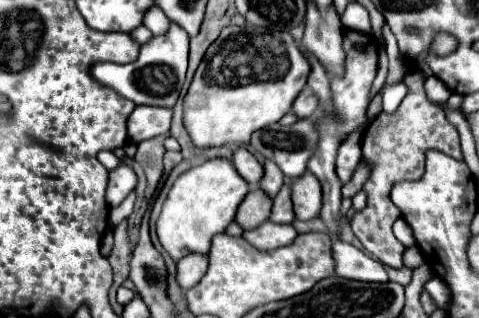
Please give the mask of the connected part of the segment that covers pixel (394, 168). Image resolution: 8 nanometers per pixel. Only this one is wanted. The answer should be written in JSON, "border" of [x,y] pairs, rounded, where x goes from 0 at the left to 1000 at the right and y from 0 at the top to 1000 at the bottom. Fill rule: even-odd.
{"border":[[[864,198],[852,201],[850,230],[841,255],[852,270],[852,299],[843,305],[839,330],[823,362],[797,368],[797,399],[785,406],[785,381],[772,387],[764,425],[756,437],[756,494],[768,500],[781,531],[760,582],[768,607],[768,645],[735,682],[735,726],[756,758],[756,770],[802,833],[839,840],[839,796],[848,777],[823,745],[818,708],[835,682],[831,651],[814,626],[818,582],[831,569],[868,569],[885,544],[885,494],[894,469],[914,469],[948,500],[965,500],[960,431],[952,399],[931,381],[931,355],[923,330],[898,324],[885,292],[885,226]]]}

